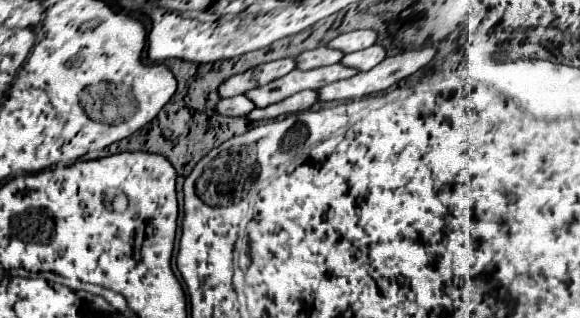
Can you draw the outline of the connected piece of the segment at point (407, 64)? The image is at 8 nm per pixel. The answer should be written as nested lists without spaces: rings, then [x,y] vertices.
[[[421,48],[421,50],[409,50],[401,52],[397,56],[389,56],[383,60],[383,64],[377,64],[369,72],[359,72],[357,76],[341,82],[333,82],[319,90],[319,96],[323,102],[341,102],[341,100],[355,100],[365,98],[369,94],[377,94],[387,90],[389,86],[401,82],[403,78],[415,74],[423,66],[427,66],[433,56],[437,54],[437,48]]]

